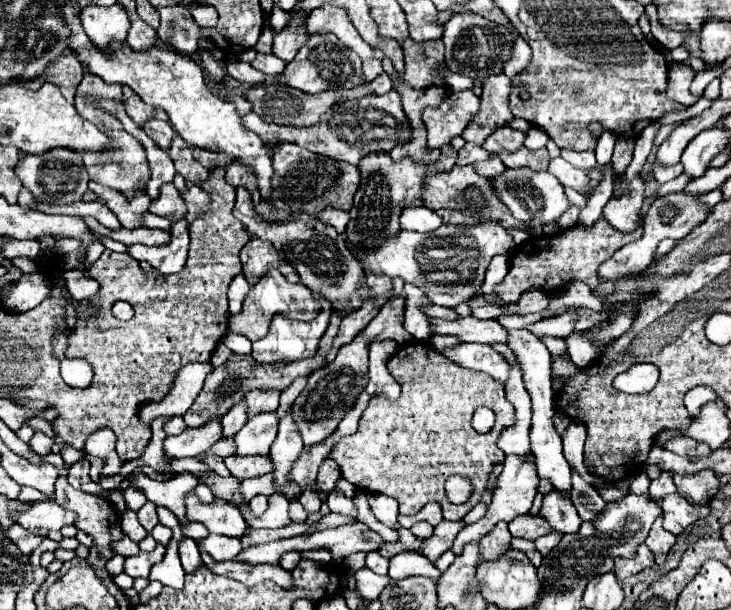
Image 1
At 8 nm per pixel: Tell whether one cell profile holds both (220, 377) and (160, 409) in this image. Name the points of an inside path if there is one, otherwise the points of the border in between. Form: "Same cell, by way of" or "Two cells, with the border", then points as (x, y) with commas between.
Two cells, with the border (183, 417), (201, 393), (206, 377), (213, 372), (215, 366)

